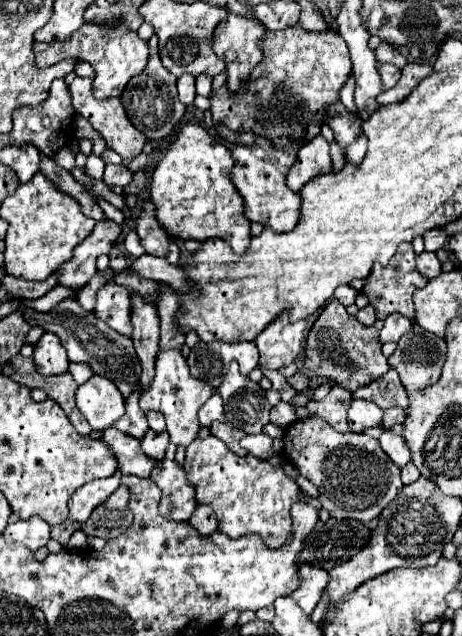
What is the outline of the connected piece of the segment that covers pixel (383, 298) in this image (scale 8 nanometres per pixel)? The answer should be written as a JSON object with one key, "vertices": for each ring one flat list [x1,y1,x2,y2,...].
{"vertices":[[405,243,405,245,397,247,397,253,391,257,387,267,381,267,381,265,373,267,373,273,367,277,367,285,363,287,363,293,367,293,369,303,377,309,379,319,389,317,391,313,401,313,401,315,413,319,415,305,413,305,411,295,413,295,415,289,425,287,425,285,427,285,427,281,423,277,419,277,417,269,415,269,413,247,411,247,411,243]]}

